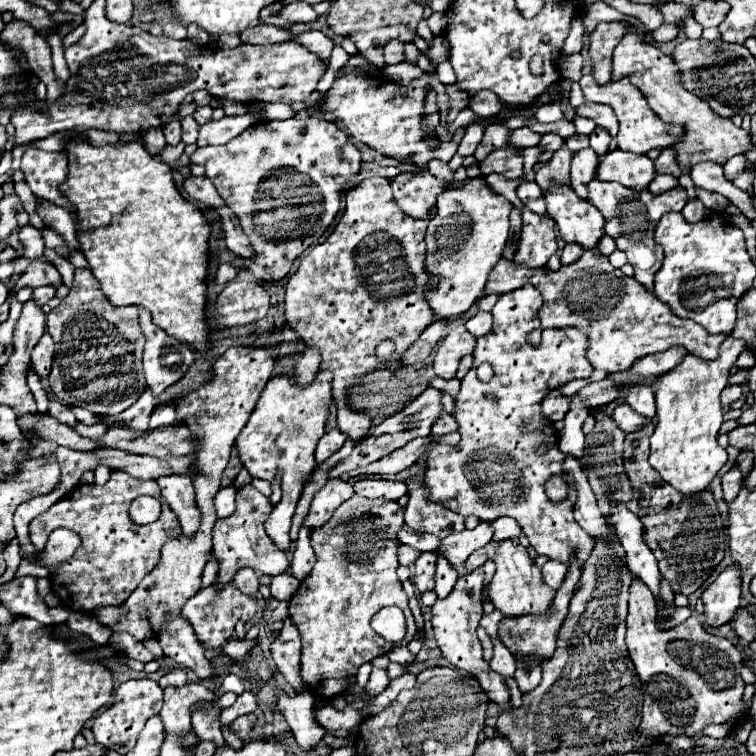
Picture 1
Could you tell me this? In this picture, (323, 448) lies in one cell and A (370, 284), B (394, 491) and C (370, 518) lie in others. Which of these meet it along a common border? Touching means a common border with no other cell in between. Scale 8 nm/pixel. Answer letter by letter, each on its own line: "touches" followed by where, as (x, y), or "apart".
A: touches (342, 433)
B: apart
C: apart

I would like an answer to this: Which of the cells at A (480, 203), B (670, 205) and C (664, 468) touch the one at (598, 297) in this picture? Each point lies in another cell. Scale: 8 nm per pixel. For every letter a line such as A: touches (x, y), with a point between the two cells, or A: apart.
A: touches (489, 275)
B: touches (642, 285)
C: touches (708, 359)

